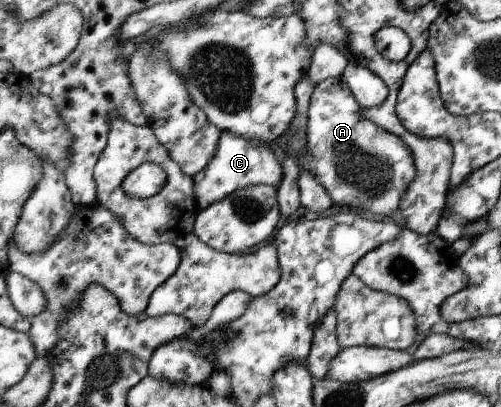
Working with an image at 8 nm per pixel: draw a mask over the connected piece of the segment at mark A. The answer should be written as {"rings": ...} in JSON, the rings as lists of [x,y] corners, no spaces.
{"rings":[[[341,76],[315,85],[308,119],[303,169],[315,175],[339,209],[360,207],[390,219],[417,176],[413,152],[405,141],[362,115],[356,95]]]}

